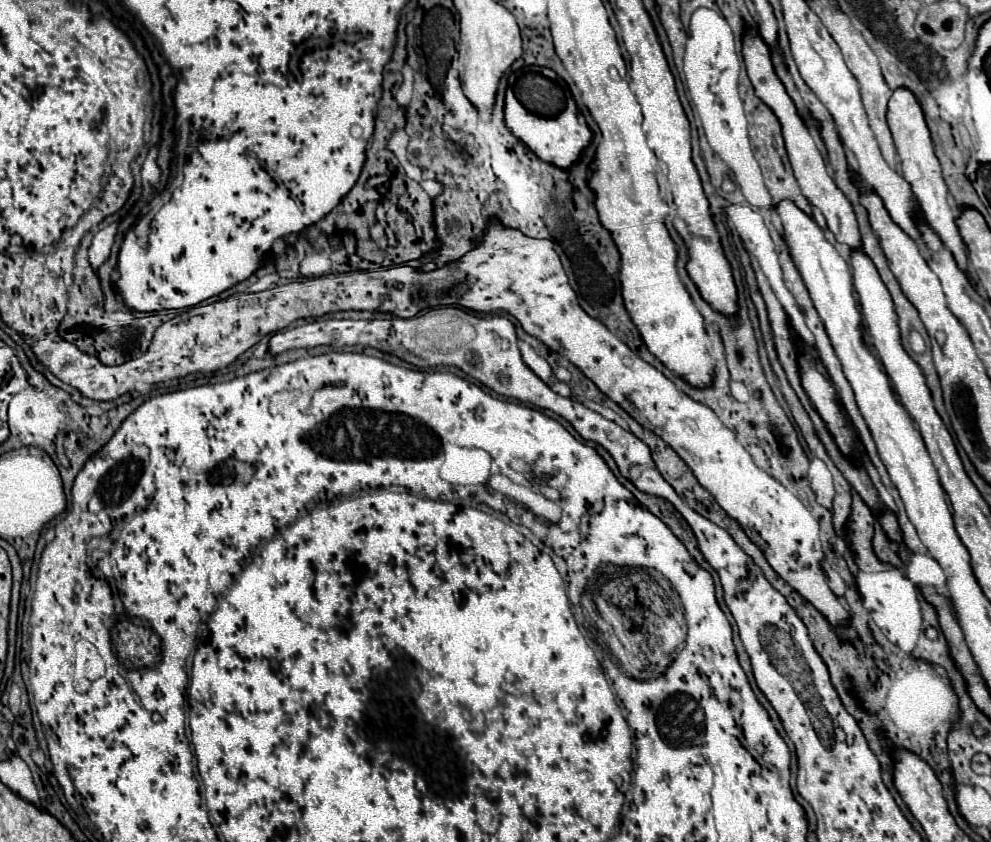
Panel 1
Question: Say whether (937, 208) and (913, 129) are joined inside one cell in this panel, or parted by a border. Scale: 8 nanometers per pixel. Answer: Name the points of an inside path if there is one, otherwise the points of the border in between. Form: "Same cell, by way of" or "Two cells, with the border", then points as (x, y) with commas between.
Same cell, by way of (924, 169)

